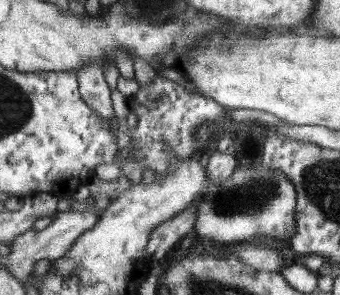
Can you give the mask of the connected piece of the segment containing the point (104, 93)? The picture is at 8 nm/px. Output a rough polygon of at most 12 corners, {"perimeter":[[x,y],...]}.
{"perimeter":[[101,66],[75,73],[80,95],[110,125],[114,108]]}

